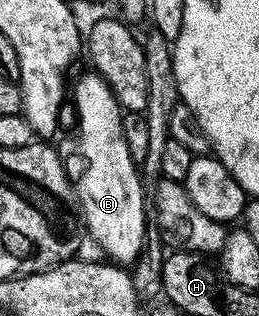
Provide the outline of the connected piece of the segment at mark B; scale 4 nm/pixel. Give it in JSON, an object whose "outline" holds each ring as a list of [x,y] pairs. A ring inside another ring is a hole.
{"outline":[[[87,70],[76,82],[75,116],[79,119],[79,152],[83,155],[84,168],[73,183],[83,207],[85,232],[99,243],[108,261],[131,266],[138,259],[146,238],[149,208],[143,205],[144,181],[140,169],[129,154],[129,146],[125,146],[123,114],[117,98],[98,72]]]}

